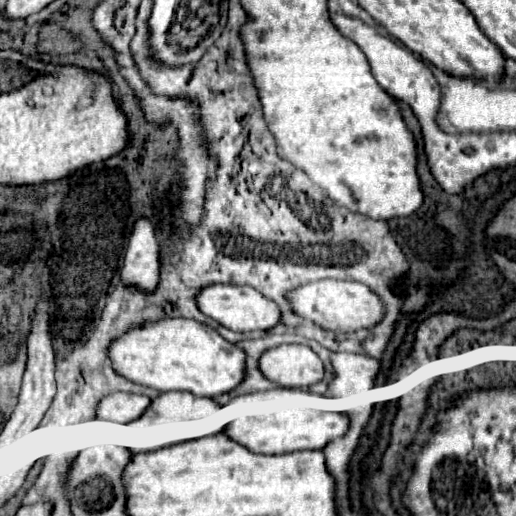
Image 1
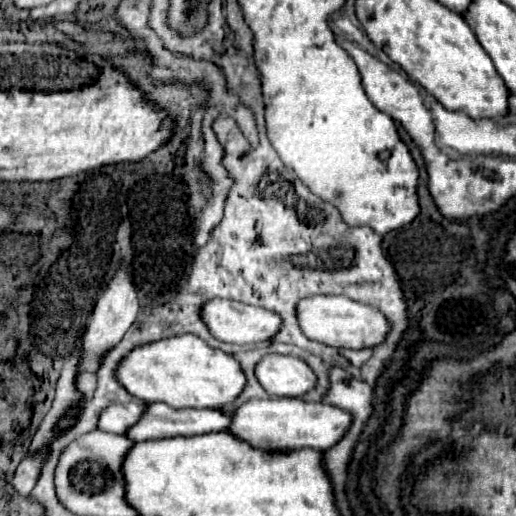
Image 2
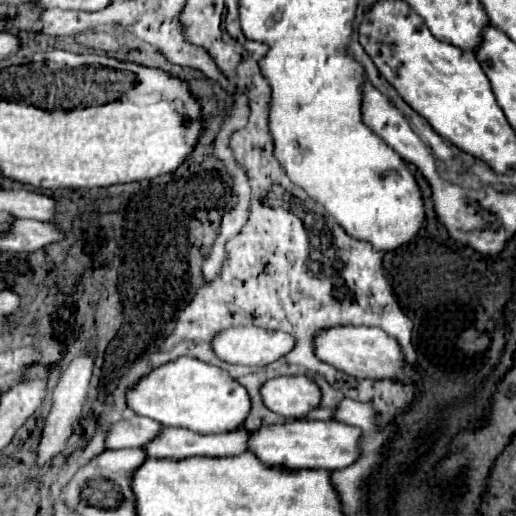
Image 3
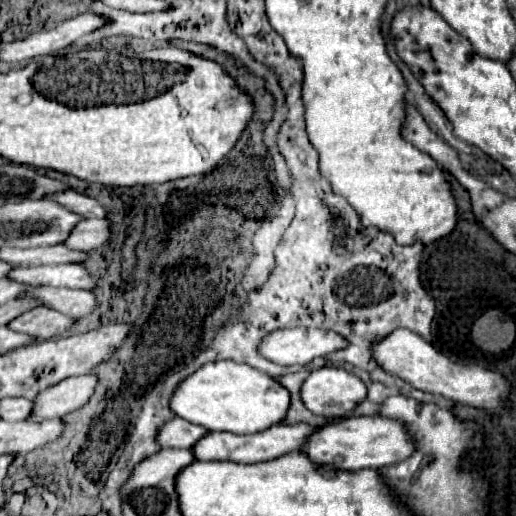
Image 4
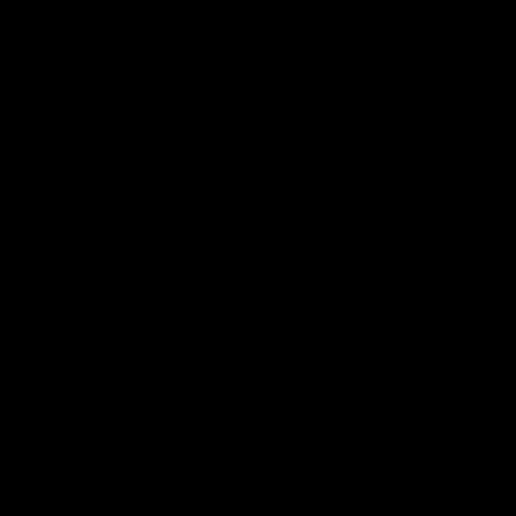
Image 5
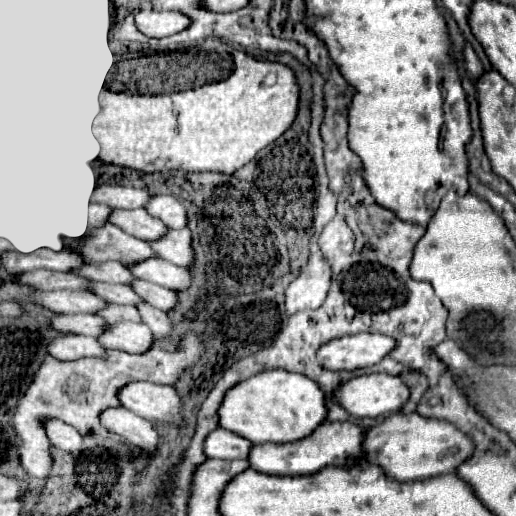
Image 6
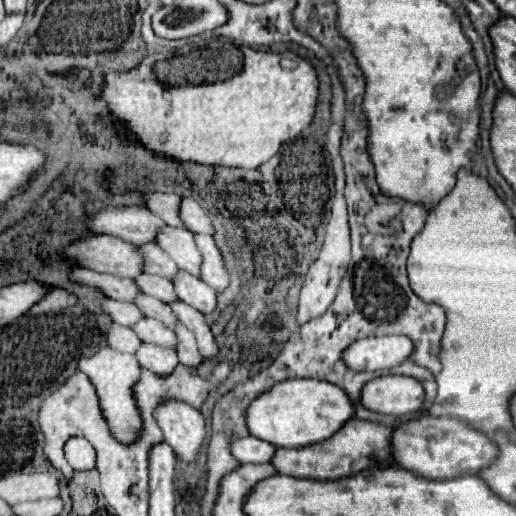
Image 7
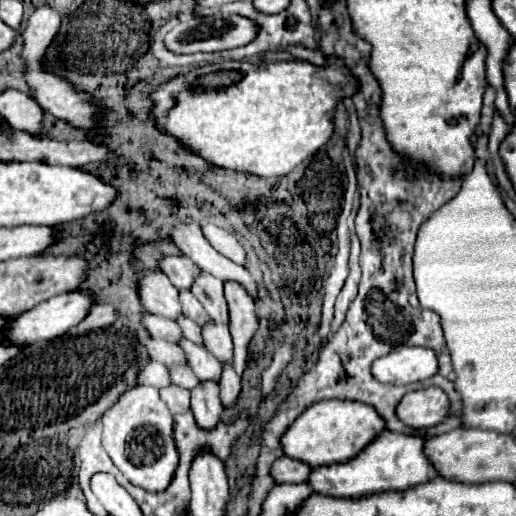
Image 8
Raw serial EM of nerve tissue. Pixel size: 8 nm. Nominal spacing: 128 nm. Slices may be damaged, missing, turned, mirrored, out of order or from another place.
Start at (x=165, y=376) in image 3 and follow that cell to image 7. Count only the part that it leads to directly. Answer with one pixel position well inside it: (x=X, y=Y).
(x=301, y=412)

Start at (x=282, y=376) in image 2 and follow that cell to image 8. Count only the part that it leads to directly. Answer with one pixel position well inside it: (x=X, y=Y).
(x=424, y=408)

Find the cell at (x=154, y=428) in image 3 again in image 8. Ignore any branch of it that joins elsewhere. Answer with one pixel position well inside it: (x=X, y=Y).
(x=283, y=470)

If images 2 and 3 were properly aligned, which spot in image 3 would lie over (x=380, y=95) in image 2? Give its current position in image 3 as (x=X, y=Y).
(x=370, y=114)

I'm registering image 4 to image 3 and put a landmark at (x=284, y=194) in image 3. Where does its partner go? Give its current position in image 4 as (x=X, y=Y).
(x=301, y=190)

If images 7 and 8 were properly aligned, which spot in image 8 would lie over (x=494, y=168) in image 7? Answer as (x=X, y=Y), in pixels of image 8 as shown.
(x=495, y=177)

